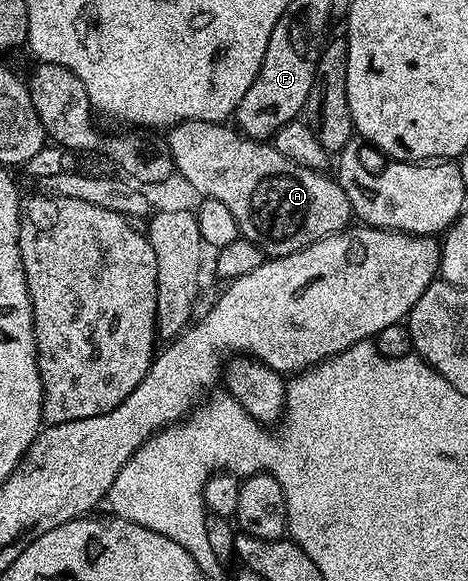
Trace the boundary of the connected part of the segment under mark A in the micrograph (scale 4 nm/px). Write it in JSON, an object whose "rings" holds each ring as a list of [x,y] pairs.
{"rings":[[[210,121],[177,123],[166,135],[172,166],[194,185],[200,196],[222,201],[222,205],[230,209],[234,221],[238,221],[241,236],[249,239],[265,256],[277,259],[298,253],[298,249],[306,249],[306,245],[314,245],[314,241],[343,231],[353,222],[350,201],[331,174],[306,169],[282,157],[282,153],[278,153],[271,142],[250,139],[239,130],[229,127],[224,123]]]}

